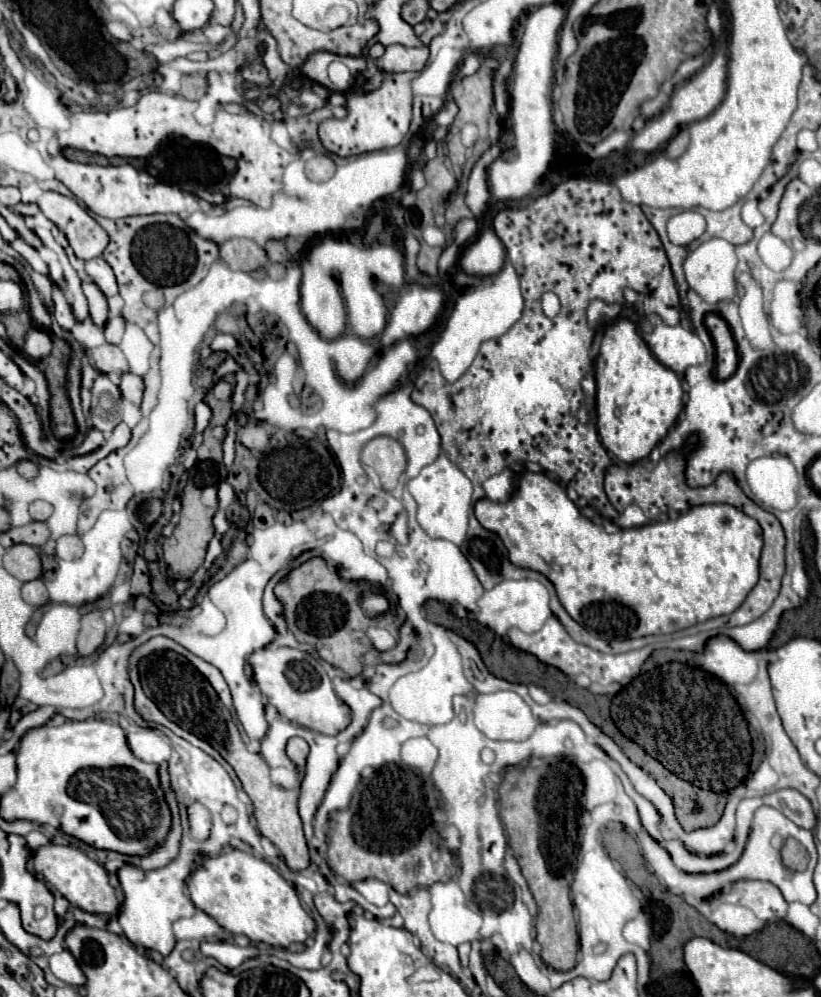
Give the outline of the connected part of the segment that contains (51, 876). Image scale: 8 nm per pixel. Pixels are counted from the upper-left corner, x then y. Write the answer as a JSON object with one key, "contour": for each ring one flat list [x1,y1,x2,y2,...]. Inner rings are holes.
{"contour":[[45,845,33,855,33,867,37,873,45,877,73,907,79,907,87,913,97,913,97,915,115,915,119,901,115,895,115,889,109,885,109,875,107,871,93,859,89,859,83,851,73,849,73,847,63,847,63,845]]}

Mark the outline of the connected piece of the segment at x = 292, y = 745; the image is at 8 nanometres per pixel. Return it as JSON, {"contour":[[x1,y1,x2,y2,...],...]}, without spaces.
{"contour":[[301,737,289,739,289,743,287,743,287,755,289,755,289,759,291,759,299,769,305,767,307,753,309,753,309,745,307,745,305,739,301,739]]}

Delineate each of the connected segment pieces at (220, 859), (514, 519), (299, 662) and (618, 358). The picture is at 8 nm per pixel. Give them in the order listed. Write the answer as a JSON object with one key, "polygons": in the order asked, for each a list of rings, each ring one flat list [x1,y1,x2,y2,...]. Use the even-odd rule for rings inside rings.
{"polygons":[[[231,849,217,857,207,857,199,869,193,871,187,881,191,901,197,909,215,917,215,921,233,935,247,935,255,943,267,943,273,947,289,947,291,943,305,943,315,931,313,917,301,907,297,891,261,857,253,857,239,849]],[[523,473,521,479,519,479,517,491,513,493,513,497,507,503,493,503,489,499,479,499,475,503,475,517,479,519,479,523,485,529,495,531,501,537,503,545,509,551,509,559,511,559,513,565,543,573,555,585,557,597,563,603,565,611,579,625,583,625,591,635,595,635,599,639,619,639,619,641,623,641,623,639,635,639,635,637,643,637,643,635,665,635,665,633,675,633,675,631,687,629,691,625,703,623,703,621,719,617,719,615,729,615,743,603,743,599,747,597,747,593,755,587,755,583,759,579,759,555,761,555,761,547,763,547,761,527,753,517,745,515,743,511,739,511,739,509,735,509,731,505,699,505,699,507,691,507,687,513,681,513,675,521,659,521,659,523,651,523,651,525,643,525,643,527,635,527,635,529,621,529,617,533,607,533,601,525,595,525,587,517,577,513,577,507,567,497,565,489,559,487,555,481,551,481,547,475,543,475,543,473]],[[263,647,249,657,249,665,261,693,279,711,279,715,291,723,299,723,323,735,337,735,351,723,351,711,341,705,329,675,319,667,317,661,313,661,311,655,289,647]],[[619,319,605,329,595,361,595,383,597,433,603,447,623,463,633,465,633,461,645,459,675,425,683,409,683,387,677,375,653,359,629,319]]]}

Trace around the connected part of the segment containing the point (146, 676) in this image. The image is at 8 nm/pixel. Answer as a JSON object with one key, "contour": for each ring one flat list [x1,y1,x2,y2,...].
{"contour":[[167,651,165,655,155,653,151,657,145,657,139,663,139,673,145,695,157,703,163,715,173,723,177,723,181,729,207,741,235,769,245,793,253,803,253,819,257,823,257,829,279,849,279,855,283,857,285,865,291,871,307,869,309,851,303,837,303,825,297,813,299,793,295,789,287,791,281,787,269,787,267,763,263,761,261,755,247,751,245,743,241,741,239,729,235,727,229,711,223,707,223,703,219,701,215,689,207,683,207,679,203,679,203,675,199,675,199,671,191,663,187,663,187,659,171,651]]}

